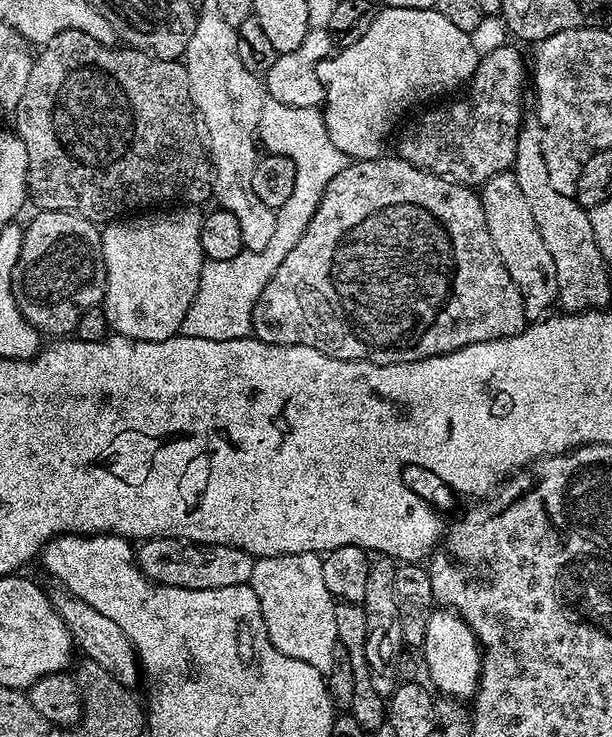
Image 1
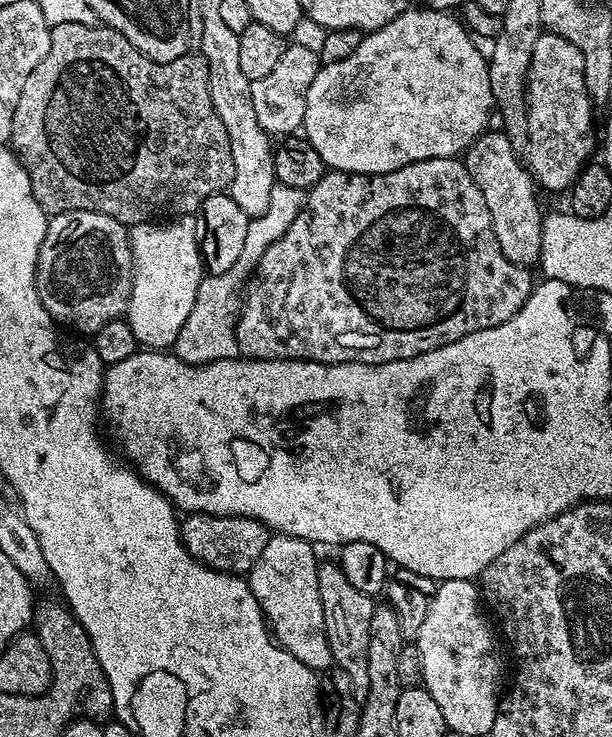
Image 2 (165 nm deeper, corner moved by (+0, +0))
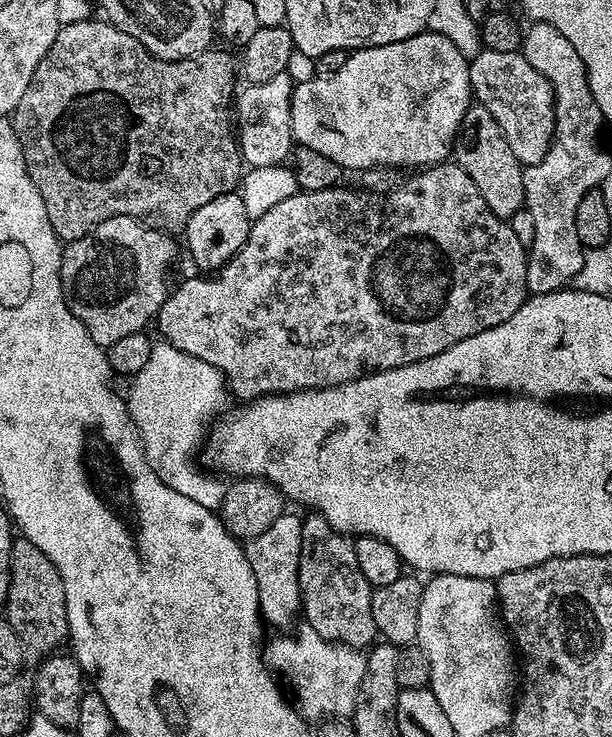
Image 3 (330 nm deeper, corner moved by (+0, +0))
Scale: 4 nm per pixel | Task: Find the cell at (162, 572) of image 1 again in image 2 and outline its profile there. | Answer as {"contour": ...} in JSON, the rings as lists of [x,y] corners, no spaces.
{"contour":[[[189,512],[180,520],[180,542],[196,561],[208,568],[231,572],[238,577],[252,571],[269,535],[270,530],[266,525],[245,516],[215,516],[205,512]]]}

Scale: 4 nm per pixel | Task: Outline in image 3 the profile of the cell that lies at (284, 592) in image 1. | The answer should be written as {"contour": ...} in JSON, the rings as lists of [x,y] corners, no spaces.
{"contour":[[[285,514],[278,518],[278,522],[274,522],[274,526],[270,526],[270,530],[258,534],[258,538],[244,544],[250,570],[254,570],[254,578],[258,581],[260,615],[269,625],[272,623],[274,627],[280,628],[276,630],[291,629],[302,612],[298,578],[302,528],[303,519],[300,516]]]}

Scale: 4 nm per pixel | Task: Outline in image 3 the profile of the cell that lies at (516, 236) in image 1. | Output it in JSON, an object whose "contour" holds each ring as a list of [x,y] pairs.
{"contour":[[[473,103],[466,110],[466,118],[462,118],[462,126],[456,134],[454,160],[478,186],[478,194],[486,198],[486,206],[501,218],[511,218],[515,212],[524,208],[524,169],[525,165],[514,158],[514,150],[502,138],[502,130],[498,130],[498,122],[494,122],[490,110],[486,106]]]}

